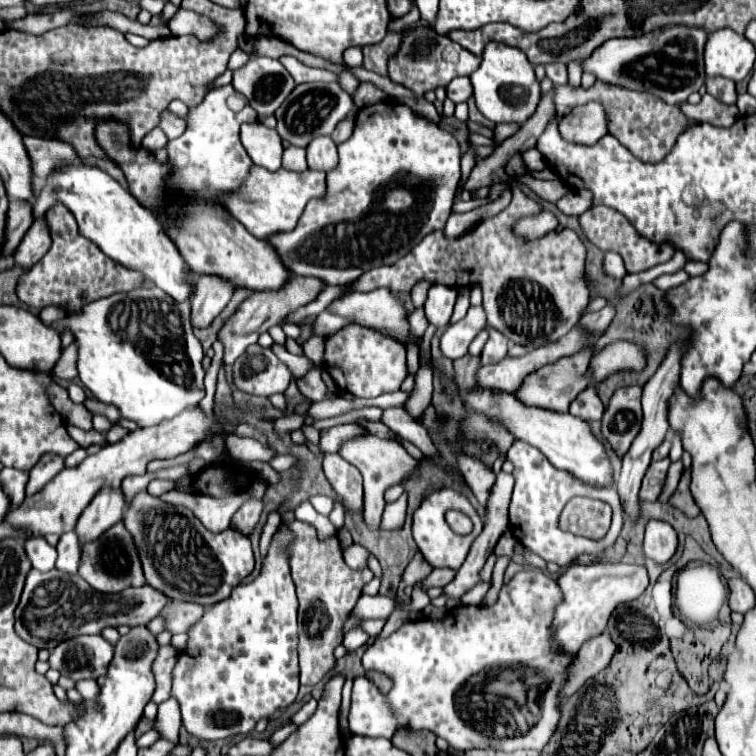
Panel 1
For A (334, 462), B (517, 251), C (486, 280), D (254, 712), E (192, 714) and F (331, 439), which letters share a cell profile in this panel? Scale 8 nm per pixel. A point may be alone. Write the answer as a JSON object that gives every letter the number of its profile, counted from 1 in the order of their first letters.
{"A":1,"B":2,"C":2,"D":3,"E":3,"F":4}

